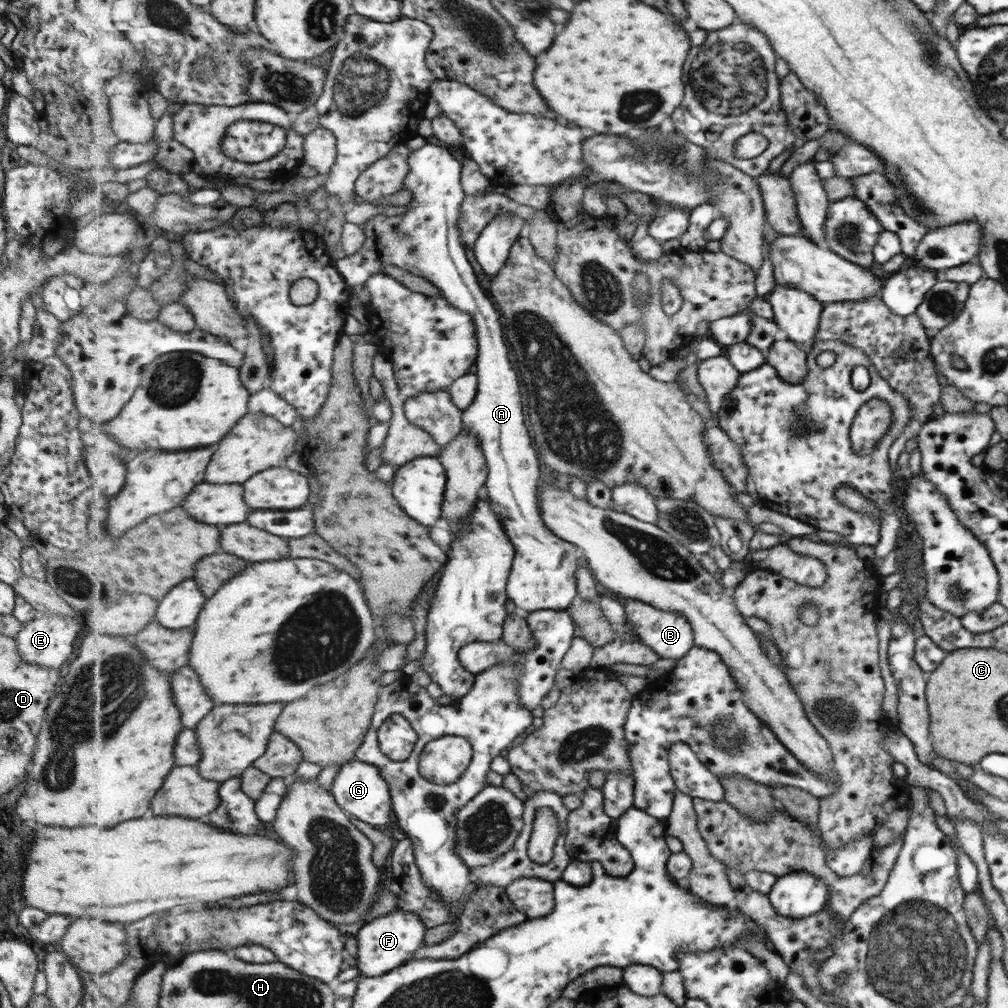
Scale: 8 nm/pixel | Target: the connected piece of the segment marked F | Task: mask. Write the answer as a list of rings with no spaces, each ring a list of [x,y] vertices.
[[[401,910],[366,922],[355,936],[358,942],[357,967],[364,976],[376,977],[403,966],[425,945],[428,929],[418,914]]]

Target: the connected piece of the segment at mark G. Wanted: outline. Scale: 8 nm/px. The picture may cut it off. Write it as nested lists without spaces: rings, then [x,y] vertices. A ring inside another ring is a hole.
[[[355,758],[340,768],[332,783],[332,793],[336,802],[344,810],[359,820],[375,827],[386,828],[388,824],[397,823],[392,802],[392,789],[387,779],[381,774],[380,767]]]

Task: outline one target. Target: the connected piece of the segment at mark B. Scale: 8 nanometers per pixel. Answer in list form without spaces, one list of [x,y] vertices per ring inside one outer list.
[[[621,598],[621,601],[625,605],[628,620],[634,622],[635,630],[639,633],[641,642],[655,650],[660,658],[679,660],[694,648],[695,640],[692,639],[691,624],[683,614],[661,610],[660,607],[653,606],[651,603],[636,599]]]

